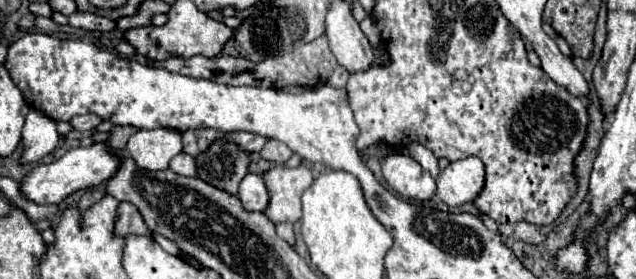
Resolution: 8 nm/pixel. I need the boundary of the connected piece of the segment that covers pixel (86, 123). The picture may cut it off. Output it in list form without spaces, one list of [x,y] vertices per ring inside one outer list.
[[[80,115],[80,117],[74,117],[70,121],[70,125],[76,129],[76,131],[92,131],[96,129],[98,125],[102,123],[102,119],[98,115]]]

